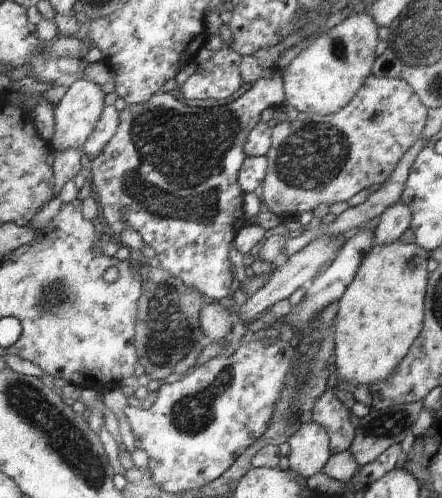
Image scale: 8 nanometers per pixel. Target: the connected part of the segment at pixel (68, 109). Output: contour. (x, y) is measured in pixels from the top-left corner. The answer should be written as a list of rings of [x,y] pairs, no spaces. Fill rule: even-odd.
[[[88,78],[74,82],[54,108],[56,127],[53,138],[49,142],[55,155],[57,151],[69,149],[81,152],[96,129],[105,107],[105,93],[100,85],[93,84]]]

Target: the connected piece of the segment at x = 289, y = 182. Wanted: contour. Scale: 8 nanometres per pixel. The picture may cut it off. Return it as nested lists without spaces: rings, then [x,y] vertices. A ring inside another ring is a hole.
[[[369,75],[363,80],[363,84],[357,89],[357,92],[353,95],[353,98],[339,110],[336,110],[330,115],[317,116],[317,120],[305,120],[305,122],[299,122],[294,120],[291,122],[282,121],[275,124],[270,128],[270,147],[266,152],[266,171],[263,180],[261,181],[261,202],[267,206],[268,210],[275,213],[280,218],[288,218],[290,215],[298,215],[302,211],[313,210],[318,204],[326,204],[330,206],[334,202],[347,202],[353,194],[361,192],[363,188],[369,188],[372,184],[383,183],[389,176],[389,173],[395,168],[397,162],[405,151],[419,139],[421,131],[425,126],[426,121],[426,108],[418,101],[417,95],[411,90],[410,86],[403,82],[401,79],[392,79],[389,77],[381,77],[375,75]]]

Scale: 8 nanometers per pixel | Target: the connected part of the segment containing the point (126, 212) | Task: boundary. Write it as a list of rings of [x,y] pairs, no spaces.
[[[272,69],[265,76],[259,77],[251,87],[241,94],[236,100],[221,105],[220,107],[189,107],[183,104],[169,93],[154,94],[147,102],[140,105],[127,105],[120,111],[121,124],[119,130],[112,141],[105,147],[96,159],[92,160],[92,184],[96,199],[102,206],[102,214],[108,223],[108,226],[118,236],[125,228],[132,228],[137,231],[142,240],[148,246],[152,247],[157,254],[160,267],[167,270],[171,276],[180,278],[189,286],[195,287],[205,294],[209,300],[221,300],[229,294],[229,284],[233,282],[233,276],[229,272],[229,260],[227,260],[227,246],[231,242],[231,238],[236,236],[235,232],[239,232],[241,224],[243,224],[243,212],[241,212],[241,189],[238,182],[235,182],[235,174],[237,174],[243,165],[247,155],[244,153],[243,144],[247,140],[249,132],[255,124],[259,123],[259,114],[262,110],[269,107],[282,107],[284,102],[283,82],[284,70]]]

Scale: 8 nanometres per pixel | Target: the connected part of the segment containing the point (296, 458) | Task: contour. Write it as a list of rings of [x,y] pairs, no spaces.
[[[311,420],[299,426],[287,443],[288,466],[304,479],[320,472],[331,455],[325,429]]]

